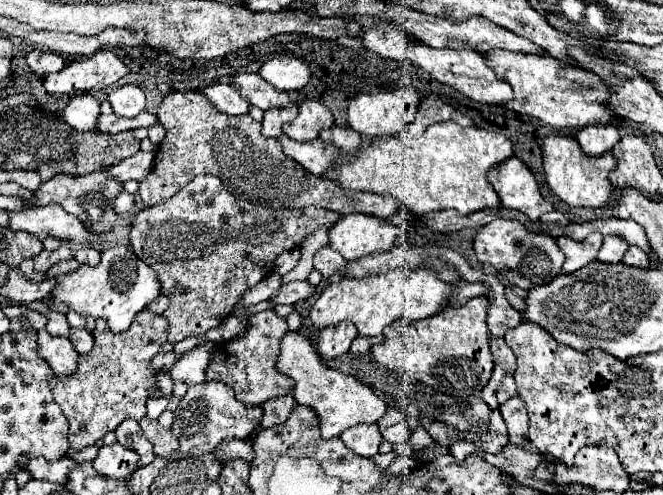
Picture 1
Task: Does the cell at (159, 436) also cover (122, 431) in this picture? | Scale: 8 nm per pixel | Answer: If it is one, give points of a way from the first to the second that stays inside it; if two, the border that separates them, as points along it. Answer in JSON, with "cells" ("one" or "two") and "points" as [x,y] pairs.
{"cells":"two","points":[[139,422],[139,425],[141,426],[141,429],[143,430],[145,437],[147,437],[147,439],[152,443],[156,456]]}

